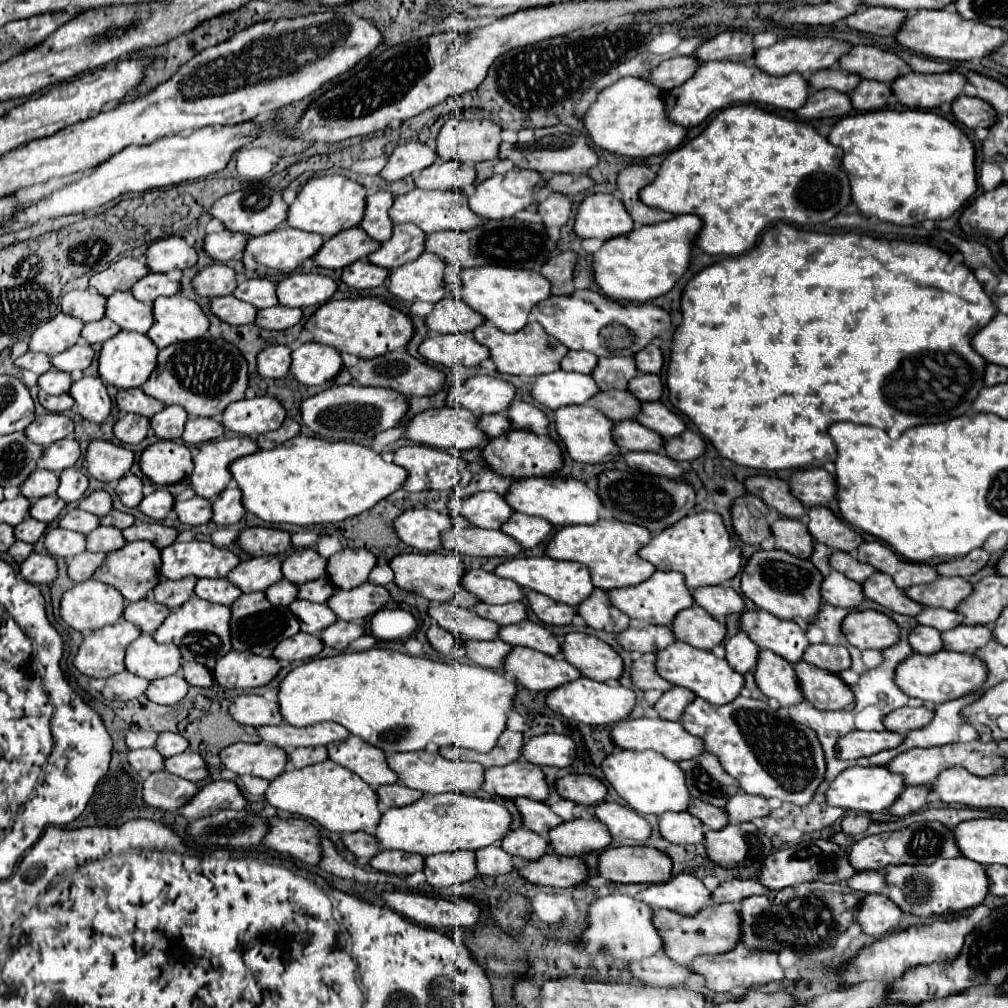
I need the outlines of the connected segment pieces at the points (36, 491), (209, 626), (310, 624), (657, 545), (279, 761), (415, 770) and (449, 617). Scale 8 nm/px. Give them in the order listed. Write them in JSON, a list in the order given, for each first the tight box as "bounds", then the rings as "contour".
[{"bounds":[21,470,59,500],"contour":[[[35,470],[27,480],[25,484],[21,486],[21,494],[27,496],[29,500],[37,500],[37,498],[43,498],[43,496],[49,496],[49,494],[55,494],[59,486],[59,478],[55,472],[51,470]]]},{"bounds":[155,596,231,670],"contour":[[[191,596],[181,608],[171,610],[171,614],[165,618],[165,622],[155,630],[155,640],[165,644],[173,642],[179,646],[183,660],[195,660],[209,670],[215,668],[215,662],[231,652],[231,608],[229,606],[215,606],[213,602],[203,602],[203,598]]]},{"bounds":[289,600,337,634],"contour":[[[295,600],[289,608],[297,616],[301,624],[301,632],[307,632],[307,634],[319,634],[321,630],[337,622],[335,614],[331,614],[331,608],[327,604]]]},{"bounds":[639,510,743,590],"contour":[[[705,510],[705,512],[691,514],[679,520],[675,526],[669,526],[661,534],[657,534],[647,546],[639,550],[639,556],[655,564],[657,570],[681,572],[685,576],[687,588],[695,590],[701,586],[725,584],[731,578],[735,578],[741,570],[743,550],[733,540],[731,532],[723,524],[723,518],[717,512]]]},{"bounds":[219,744,287,780],"contour":[[[233,744],[227,746],[219,754],[225,768],[233,770],[235,774],[253,774],[267,780],[275,780],[279,774],[285,772],[287,766],[287,752],[279,750],[279,746],[261,744]]]},{"bounds":[387,750,485,795],"contour":[[[425,750],[401,752],[401,754],[395,754],[393,758],[389,758],[387,762],[399,774],[401,784],[421,790],[423,794],[432,795],[447,792],[465,792],[465,794],[477,792],[483,784],[483,772],[485,772],[485,768],[475,762],[453,762],[453,760],[443,758],[441,754],[431,754]]]},{"bounds":[429,602,501,640],"contour":[[[455,602],[433,604],[429,608],[429,616],[433,618],[435,624],[439,624],[467,640],[495,640],[495,638],[499,638],[499,630],[501,630],[499,624],[495,624],[487,618],[479,618],[473,610],[461,608]]]}]

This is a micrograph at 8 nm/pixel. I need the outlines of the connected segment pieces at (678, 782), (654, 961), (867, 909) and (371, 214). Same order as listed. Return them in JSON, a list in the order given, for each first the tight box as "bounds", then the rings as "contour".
[{"bounds":[603,748,691,814],"contour":[[[617,748],[603,760],[603,772],[607,782],[617,790],[617,794],[639,814],[657,814],[675,810],[687,810],[691,796],[687,794],[687,784],[683,778],[683,770],[677,762],[663,758],[651,750],[647,752],[631,752]]]},{"bounds":[629,954,693,986],"contour":[[[653,954],[639,962],[629,964],[631,974],[649,986],[683,986],[683,982],[693,976],[689,966],[679,966],[671,962],[665,954]]]},{"bounds":[855,894,903,938],"contour":[[[871,894],[863,898],[855,920],[857,924],[861,924],[865,934],[869,934],[871,938],[881,938],[883,934],[899,928],[901,916],[903,910],[899,910],[899,906],[891,902],[891,898],[887,898],[885,894]]]},{"bounds":[361,190,395,242],"contour":[[[387,190],[367,196],[367,210],[365,210],[365,218],[361,220],[361,228],[377,242],[385,242],[393,234],[395,224],[391,224],[389,218],[391,202],[395,202],[395,196]]]}]

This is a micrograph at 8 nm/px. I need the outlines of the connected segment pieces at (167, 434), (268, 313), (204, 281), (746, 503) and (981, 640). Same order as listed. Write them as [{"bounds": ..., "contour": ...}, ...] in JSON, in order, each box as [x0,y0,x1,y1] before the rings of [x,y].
[{"bounds":[151,406,187,440],"contour":[[[165,406],[159,414],[151,418],[151,428],[163,440],[179,440],[185,422],[187,422],[187,412],[181,406]]]},{"bounds":[255,306,303,330],"contour":[[[271,306],[257,312],[255,324],[267,330],[287,330],[295,326],[303,318],[303,310],[299,308],[287,308],[287,306]]]},{"bounds":[193,264,237,298],"contour":[[[213,264],[195,276],[193,286],[199,296],[207,296],[207,298],[227,296],[235,292],[237,272],[225,264]]]},{"bounds":[731,496,771,544],"contour":[[[743,496],[733,502],[731,508],[733,526],[739,538],[747,544],[761,544],[765,538],[771,536],[771,528],[767,524],[769,506],[759,496]]]},{"bounds":[943,624,993,652],"contour":[[[961,624],[953,630],[943,632],[943,648],[955,652],[975,652],[979,650],[979,646],[985,646],[991,640],[993,640],[991,628],[983,624],[975,624],[975,626]]]}]

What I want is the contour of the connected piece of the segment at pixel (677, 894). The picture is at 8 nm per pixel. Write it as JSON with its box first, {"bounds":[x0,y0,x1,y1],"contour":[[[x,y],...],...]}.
{"bounds":[639,874,711,914],"contour":[[[679,874],[667,882],[651,884],[639,892],[639,898],[653,908],[679,910],[681,914],[697,914],[711,904],[711,892],[693,874]]]}

